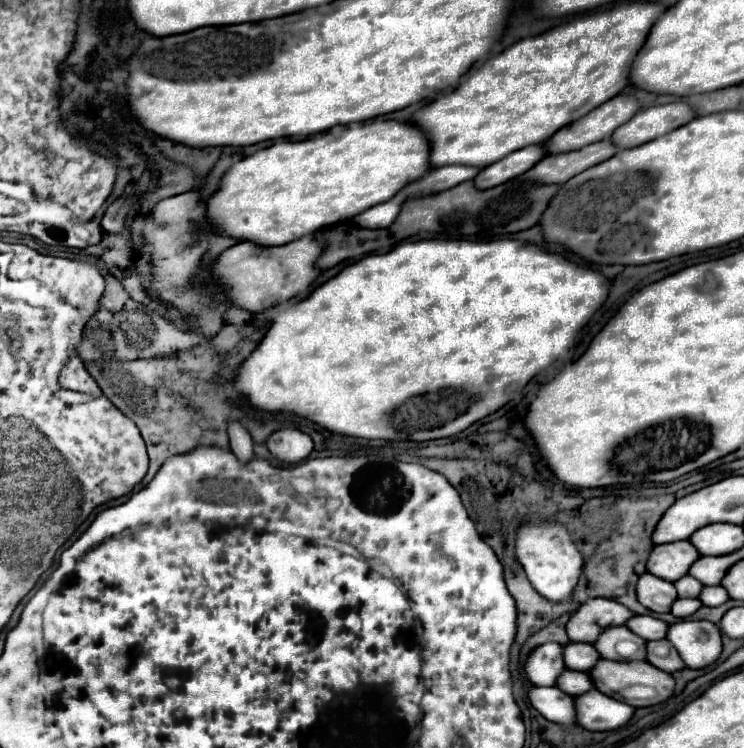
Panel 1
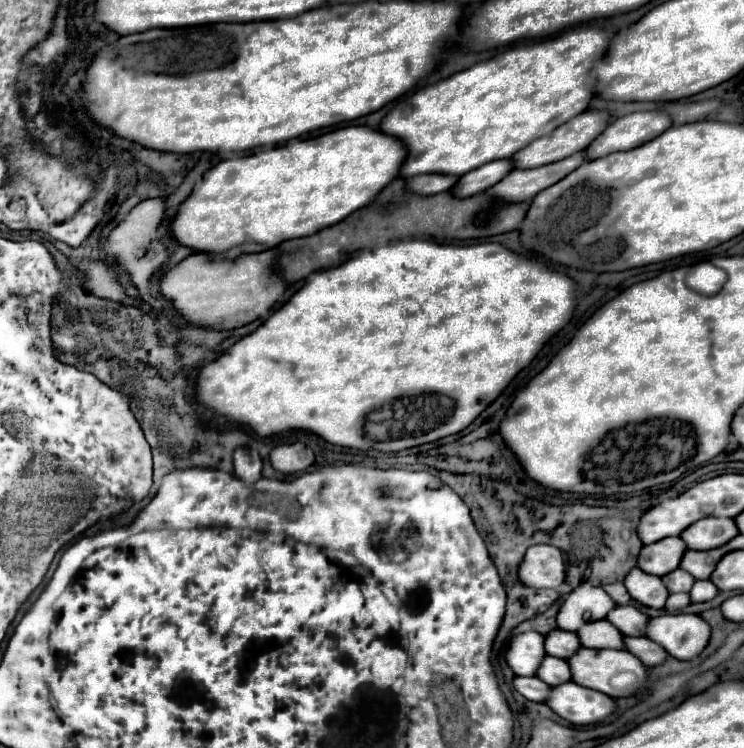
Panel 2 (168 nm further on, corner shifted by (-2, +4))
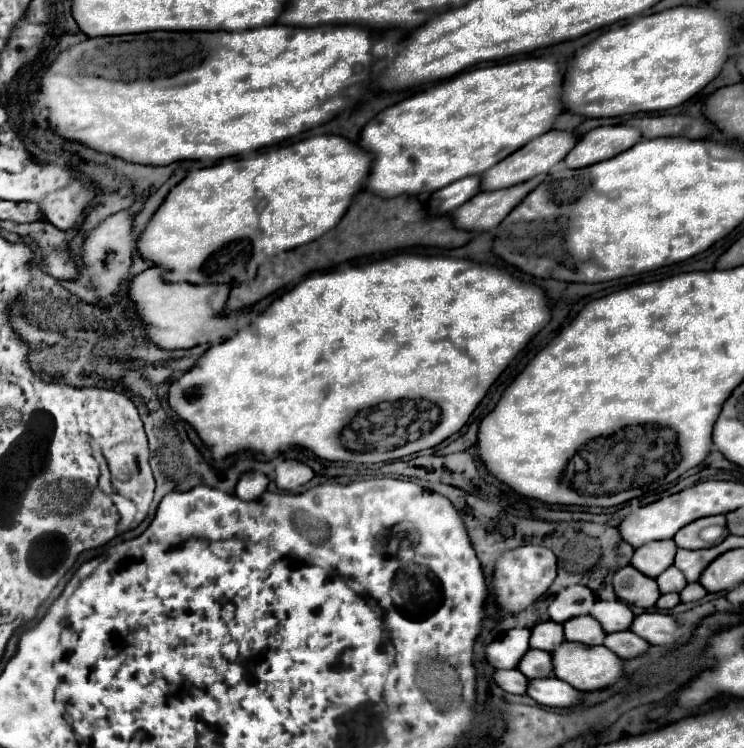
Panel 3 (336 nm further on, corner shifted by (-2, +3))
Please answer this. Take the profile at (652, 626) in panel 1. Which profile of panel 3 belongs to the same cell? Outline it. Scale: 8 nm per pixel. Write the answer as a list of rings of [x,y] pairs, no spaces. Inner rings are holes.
[[[598,600],[592,610],[590,616],[594,616],[602,628],[606,632],[622,632],[622,630],[630,630],[630,622],[634,622],[634,614],[628,608],[626,602],[622,600],[612,600],[612,602],[604,602]]]

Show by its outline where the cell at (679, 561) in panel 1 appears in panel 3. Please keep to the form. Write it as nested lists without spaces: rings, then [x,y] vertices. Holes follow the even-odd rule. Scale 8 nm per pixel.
[[[656,540],[640,546],[632,556],[632,566],[642,574],[656,578],[672,566],[678,546],[674,540]]]

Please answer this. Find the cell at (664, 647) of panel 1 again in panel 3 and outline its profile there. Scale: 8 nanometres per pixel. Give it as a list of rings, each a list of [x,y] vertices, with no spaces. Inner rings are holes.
[[[632,630],[608,634],[606,640],[604,640],[604,646],[610,648],[614,654],[618,654],[624,660],[642,656],[650,648],[650,644],[646,640],[642,640],[642,638],[638,638]]]

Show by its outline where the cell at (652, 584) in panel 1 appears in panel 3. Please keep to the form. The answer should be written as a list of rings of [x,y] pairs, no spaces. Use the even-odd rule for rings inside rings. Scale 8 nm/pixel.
[[[624,566],[614,574],[614,592],[620,600],[646,610],[654,608],[660,598],[656,580],[644,576],[634,566]]]

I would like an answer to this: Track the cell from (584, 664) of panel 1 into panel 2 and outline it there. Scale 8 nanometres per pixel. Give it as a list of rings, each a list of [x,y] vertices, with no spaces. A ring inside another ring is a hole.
[[[550,631],[544,639],[544,649],[548,655],[552,657],[560,657],[560,659],[566,659],[570,657],[570,653],[576,653],[578,651],[578,637],[576,633],[570,633],[570,631]]]

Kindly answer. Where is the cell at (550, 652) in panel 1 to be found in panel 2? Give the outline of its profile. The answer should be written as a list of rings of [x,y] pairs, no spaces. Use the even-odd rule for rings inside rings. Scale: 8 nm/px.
[[[524,631],[510,639],[510,647],[506,651],[506,663],[516,675],[534,675],[534,669],[542,663],[546,651],[542,649],[544,635],[536,631]]]

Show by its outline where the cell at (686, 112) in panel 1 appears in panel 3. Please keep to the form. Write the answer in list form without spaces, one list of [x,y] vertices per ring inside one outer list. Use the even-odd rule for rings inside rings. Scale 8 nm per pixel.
[[[630,124],[600,126],[586,132],[564,162],[568,168],[592,166],[594,162],[602,162],[606,158],[614,158],[614,154],[622,154],[622,150],[628,150],[640,138],[642,132]]]

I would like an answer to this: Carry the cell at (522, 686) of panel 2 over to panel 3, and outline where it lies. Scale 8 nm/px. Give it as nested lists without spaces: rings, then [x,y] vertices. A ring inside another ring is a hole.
[[[496,670],[494,680],[510,694],[526,694],[528,678],[520,670]]]

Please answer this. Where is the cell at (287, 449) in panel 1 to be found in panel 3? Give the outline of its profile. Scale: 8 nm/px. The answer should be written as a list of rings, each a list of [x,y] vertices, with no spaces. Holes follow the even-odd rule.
[[[282,460],[276,466],[276,484],[280,490],[294,490],[312,480],[312,476],[312,468],[298,460]]]

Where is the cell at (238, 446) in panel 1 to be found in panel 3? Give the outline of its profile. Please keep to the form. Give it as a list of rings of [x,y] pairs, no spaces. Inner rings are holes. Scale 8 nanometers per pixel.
[[[244,472],[236,484],[236,496],[244,500],[256,500],[268,486],[266,474],[260,472]]]

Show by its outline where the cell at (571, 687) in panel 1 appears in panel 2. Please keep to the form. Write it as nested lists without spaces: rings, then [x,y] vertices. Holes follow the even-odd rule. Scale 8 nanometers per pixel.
[[[546,655],[542,659],[538,671],[536,671],[536,677],[542,679],[546,685],[554,687],[554,685],[560,685],[560,683],[570,681],[570,669],[568,669],[568,665],[566,665],[564,659]]]

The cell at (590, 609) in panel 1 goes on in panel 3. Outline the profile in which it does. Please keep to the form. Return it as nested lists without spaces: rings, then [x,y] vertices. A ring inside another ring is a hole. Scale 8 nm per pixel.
[[[570,586],[570,588],[564,588],[560,594],[556,594],[548,612],[550,612],[550,618],[554,622],[562,624],[562,622],[568,622],[570,618],[588,614],[590,606],[594,606],[594,602],[596,602],[596,598],[594,598],[594,592],[590,588]]]

